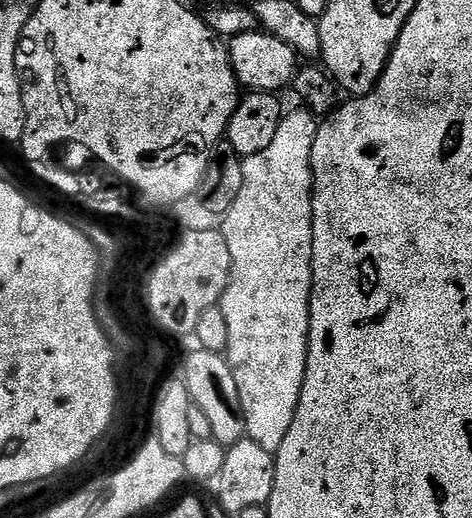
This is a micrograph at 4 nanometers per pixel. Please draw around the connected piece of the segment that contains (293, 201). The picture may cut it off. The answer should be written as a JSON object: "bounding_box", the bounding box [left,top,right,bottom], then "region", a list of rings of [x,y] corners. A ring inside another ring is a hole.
{"bounding_box":[221,109,320,452],"region":[[[299,109],[303,111],[288,110],[283,120],[277,125],[277,134],[273,136],[273,145],[261,149],[261,153],[253,153],[242,160],[244,180],[241,193],[233,202],[232,208],[222,216],[221,234],[225,245],[229,249],[231,258],[231,279],[221,300],[221,306],[225,313],[225,325],[229,325],[229,345],[225,352],[227,364],[233,369],[233,381],[237,381],[237,393],[241,397],[241,409],[247,426],[246,438],[257,441],[261,449],[269,449],[277,452],[281,449],[281,441],[285,441],[285,433],[289,433],[289,425],[293,425],[293,417],[297,413],[297,405],[301,397],[301,389],[305,381],[305,369],[307,368],[307,338],[309,337],[309,325],[311,324],[311,266],[313,265],[313,205],[311,204],[311,150],[313,141],[319,132],[320,120],[316,112],[311,109]]]}

